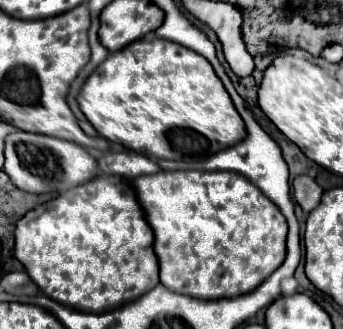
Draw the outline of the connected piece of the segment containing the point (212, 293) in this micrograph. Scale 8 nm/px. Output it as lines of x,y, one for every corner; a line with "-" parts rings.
159,171
131,181
155,233
161,283
197,299
239,297
257,289
287,255
287,219
249,179
233,171

